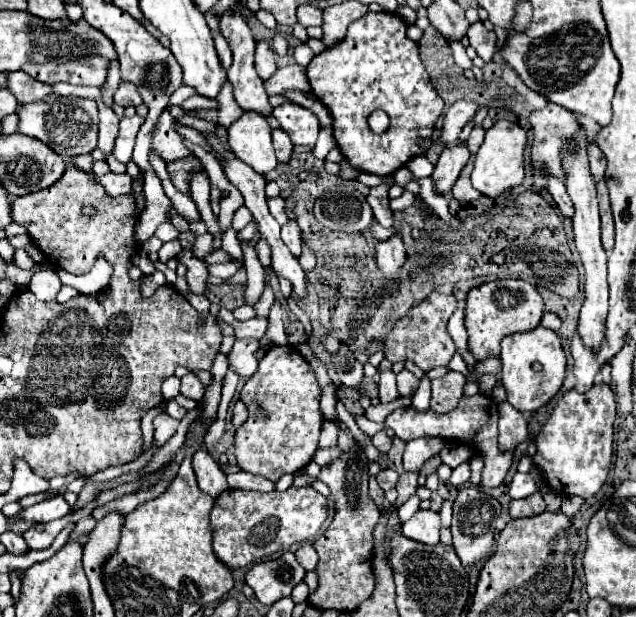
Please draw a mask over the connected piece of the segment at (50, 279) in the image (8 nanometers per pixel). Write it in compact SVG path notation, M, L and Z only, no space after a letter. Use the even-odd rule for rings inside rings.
M42 268L40 272L36 272L32 276L32 286L30 292L38 298L38 300L54 300L58 290L62 288L62 282L58 278L58 274L50 268Z

